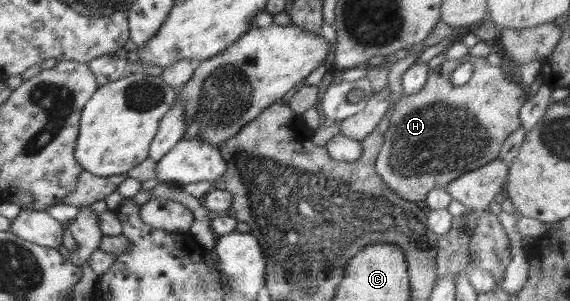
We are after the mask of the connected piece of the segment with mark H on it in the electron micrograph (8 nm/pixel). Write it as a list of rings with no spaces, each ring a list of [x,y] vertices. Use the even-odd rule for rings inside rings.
[[[467,54],[461,59],[446,60],[428,73],[427,84],[421,92],[399,99],[393,107],[389,129],[385,131],[384,144],[375,162],[377,175],[397,196],[409,202],[424,201],[431,189],[445,188],[461,174],[473,171],[499,157],[501,143],[521,127],[519,113],[527,100],[526,86],[517,85],[507,79],[501,67],[490,65],[483,57],[473,58]],[[467,62],[474,65],[469,82],[459,86],[451,84],[451,73]]]

